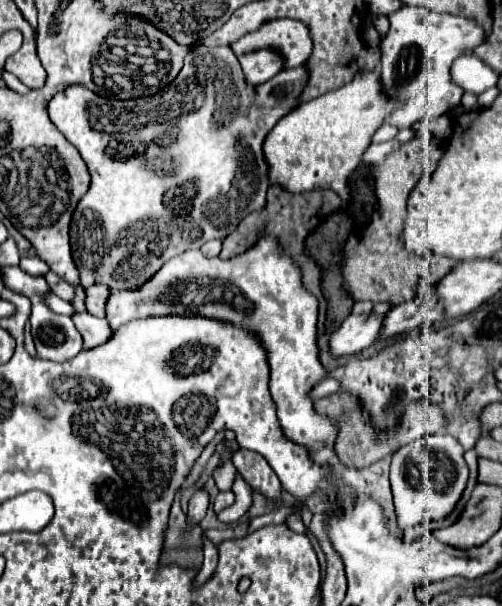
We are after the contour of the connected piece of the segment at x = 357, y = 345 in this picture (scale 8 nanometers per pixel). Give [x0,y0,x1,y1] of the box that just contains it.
[330,314,384,356]

